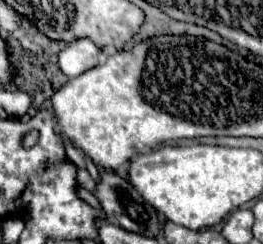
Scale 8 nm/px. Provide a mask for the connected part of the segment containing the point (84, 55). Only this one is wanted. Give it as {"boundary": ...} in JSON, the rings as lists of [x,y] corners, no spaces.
{"boundary":[[[87,38],[67,44],[67,48],[59,54],[59,68],[65,76],[75,78],[99,64],[99,50]]]}

